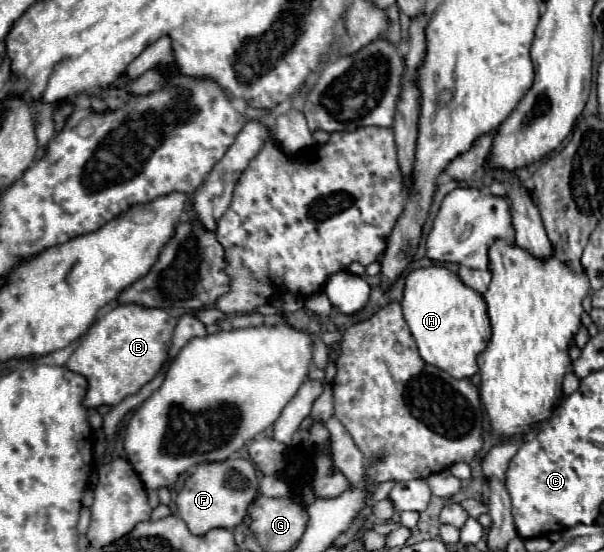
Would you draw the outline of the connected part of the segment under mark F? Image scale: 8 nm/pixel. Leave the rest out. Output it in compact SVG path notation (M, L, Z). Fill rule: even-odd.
M229 458L223 462L197 466L187 478L183 490L177 496L177 516L181 516L187 528L203 536L213 528L235 528L247 516L249 506L257 498L257 472L249 460Z

